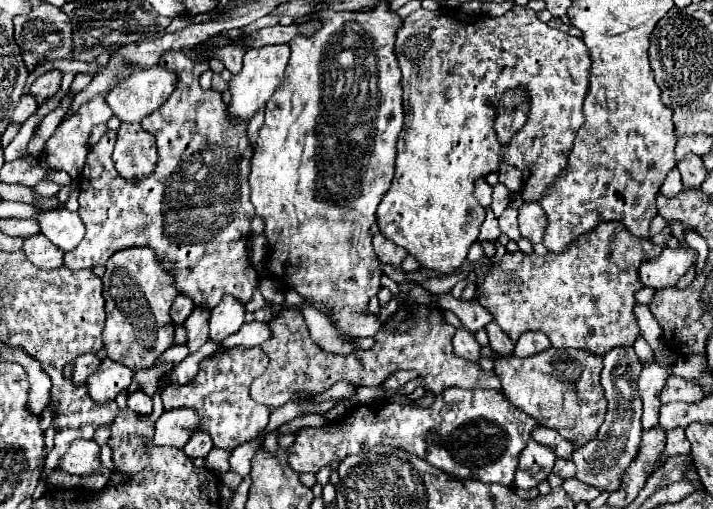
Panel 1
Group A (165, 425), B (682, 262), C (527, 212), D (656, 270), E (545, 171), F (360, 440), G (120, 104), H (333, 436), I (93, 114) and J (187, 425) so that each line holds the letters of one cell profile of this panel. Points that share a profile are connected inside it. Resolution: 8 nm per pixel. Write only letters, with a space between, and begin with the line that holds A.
A J
B D
C
E
F H
G
I

